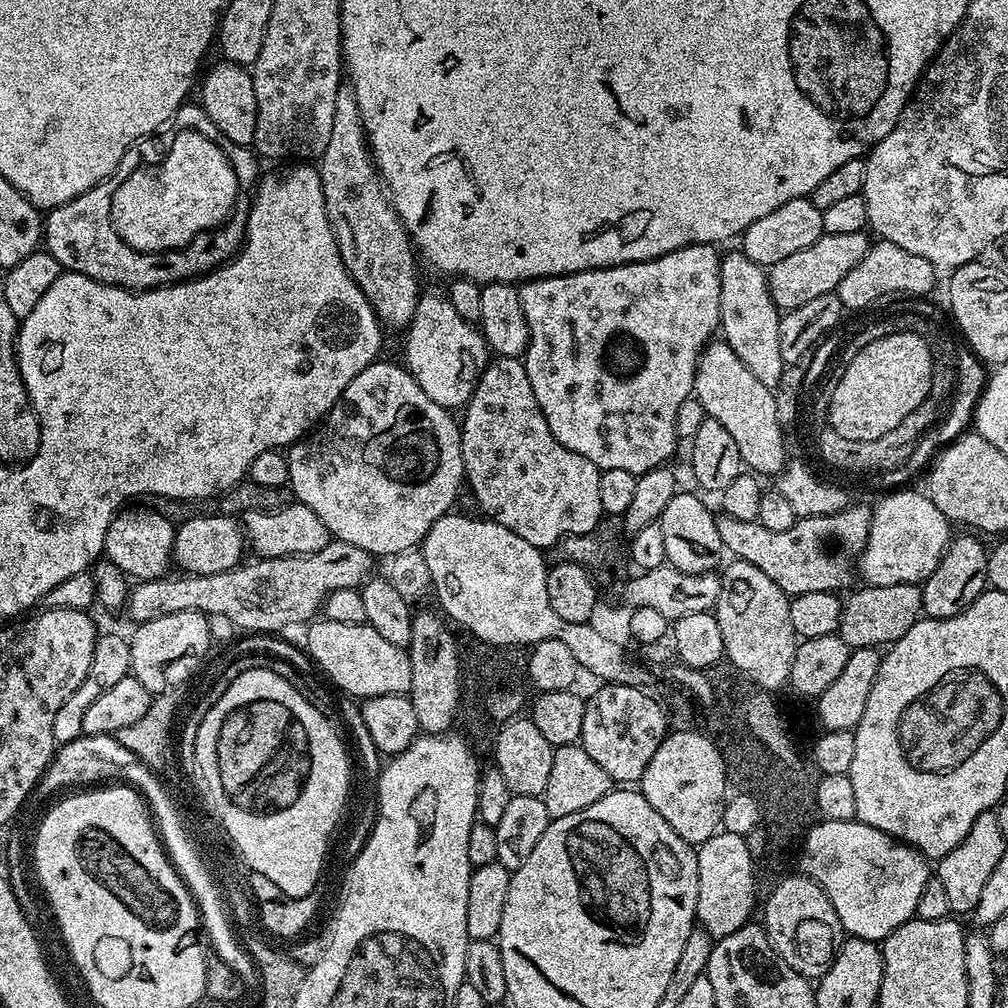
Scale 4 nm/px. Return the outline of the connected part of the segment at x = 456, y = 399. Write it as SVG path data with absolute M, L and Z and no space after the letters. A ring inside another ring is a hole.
M424 294L416 307L415 318L406 329L406 335L406 367L418 386L422 386L425 394L443 408L456 410L456 407L459 409L467 405L478 386L480 373L490 363L490 349L479 327L473 321L463 320L443 295Z

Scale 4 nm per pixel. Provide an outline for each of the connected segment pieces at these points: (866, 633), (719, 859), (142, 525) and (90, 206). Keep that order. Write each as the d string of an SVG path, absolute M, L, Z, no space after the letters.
M864 584L859 587L853 587L847 593L849 596L843 597L844 605L838 635L842 638L842 642L846 642L848 648L852 649L856 644L863 644L865 648L877 650L891 646L898 638L902 638L902 634L906 634L906 630L910 630L910 626L914 626L916 620L921 619L924 611L920 593L921 585L874 586Z
M719 831L705 844L696 848L698 858L698 906L696 918L699 927L713 938L734 934L753 919L752 907L756 904L756 868L747 849L745 837Z
M131 507L117 512L110 522L104 539L104 556L133 581L157 580L169 571L176 528L162 513L155 512L152 508Z
M109 178L96 184L86 194L78 194L70 202L51 209L42 220L42 244L46 251L60 263L61 269L77 272L89 276L103 284L112 284L115 288L129 288L131 292L148 292L152 288L165 288L181 280L191 280L204 273L220 267L221 264L232 259L240 250L244 242L248 226L248 208L237 206L232 209L232 215L218 228L211 232L200 232L184 248L173 248L170 252L139 252L130 247L114 230L112 225L112 199L117 181Z

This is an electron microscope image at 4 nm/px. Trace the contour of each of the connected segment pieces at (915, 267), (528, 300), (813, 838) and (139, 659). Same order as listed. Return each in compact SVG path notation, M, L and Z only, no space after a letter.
M877 239L869 247L868 253L846 278L837 286L835 293L845 309L868 308L875 300L883 296L892 296L895 292L905 292L908 296L924 296L936 284L938 269L936 265L926 262L926 258L918 258L918 254L910 254L910 250L902 250L902 246L894 246L894 242Z
M691 244L685 248L674 250L665 256L659 256L653 260L643 260L637 264L619 264L613 268L591 268L590 270L582 270L581 272L566 274L565 276L543 276L541 280L526 280L519 285L522 310L526 314L526 322L530 330L528 348L522 357L524 369L526 370L526 378L530 378L530 386L534 386L534 398L546 418L546 426L550 426L550 434L554 434L554 438L558 438L558 442L562 442L562 446L566 446L566 450L574 450L574 454L582 454L582 458L594 462L596 467L601 470L605 468L609 468L610 470L630 470L630 474L634 474L637 477L641 476L643 472L665 467L665 465L669 463L668 459L675 454L676 443L678 443L676 434L678 406L682 406L682 402L686 402L686 398L693 395L696 386L696 367L700 361L700 353L708 347L710 341L715 337L712 335L714 335L715 332L717 335L718 329L720 328L720 261L722 256L721 253L718 254L716 251L717 249L711 244Z
M821 819L808 829L802 844L804 853L800 856L799 871L822 886L830 902L834 902L834 910L838 910L838 918L848 936L883 942L895 928L915 917L918 897L930 879L930 864L912 845L895 840L857 819L842 822Z
M183 612L182 614L166 614L166 618L154 618L145 624L135 625L136 633L130 636L131 675L146 686L152 693L163 692L168 688L168 681L164 677L168 664L186 655L203 657L208 644L213 643L208 629L208 617L203 612Z

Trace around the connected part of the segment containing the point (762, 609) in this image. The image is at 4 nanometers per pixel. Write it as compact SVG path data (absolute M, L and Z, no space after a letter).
M737 559L731 563L725 563L719 573L720 593L714 609L722 630L727 663L732 663L737 673L749 676L757 689L773 690L783 684L785 687L798 643L794 622L790 622L792 601L758 566Z

